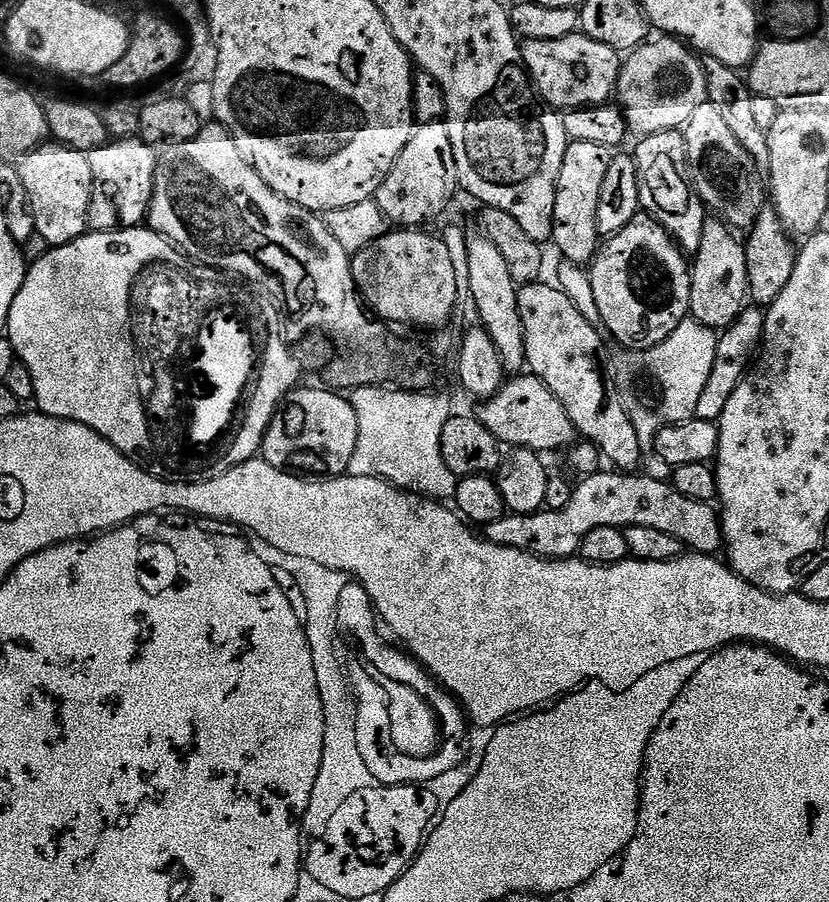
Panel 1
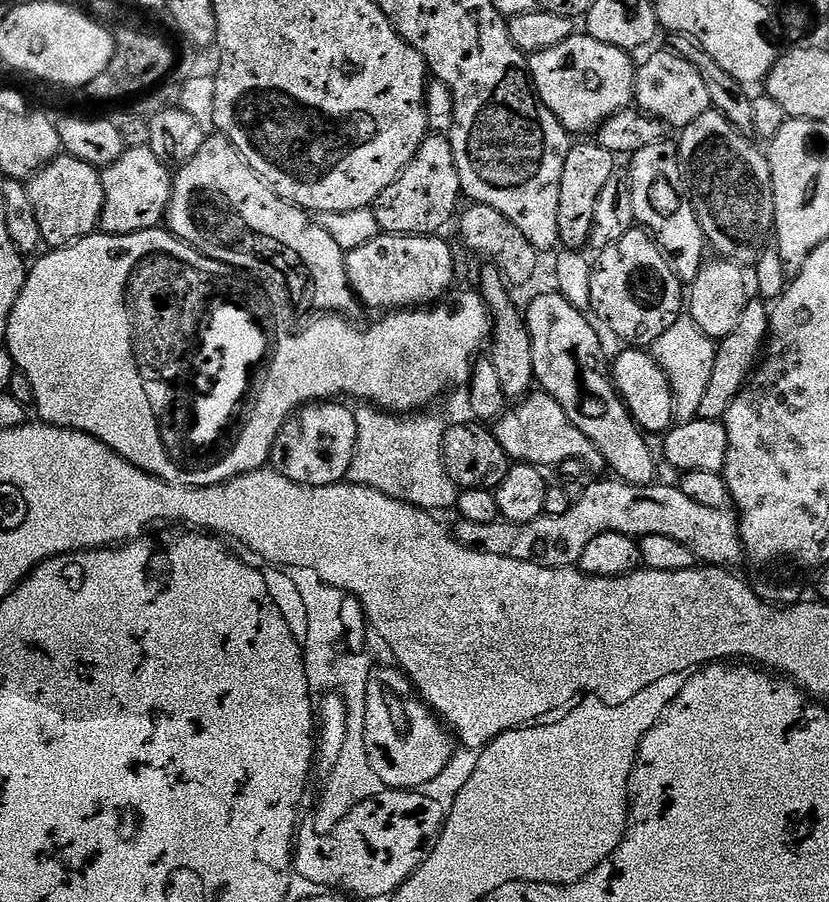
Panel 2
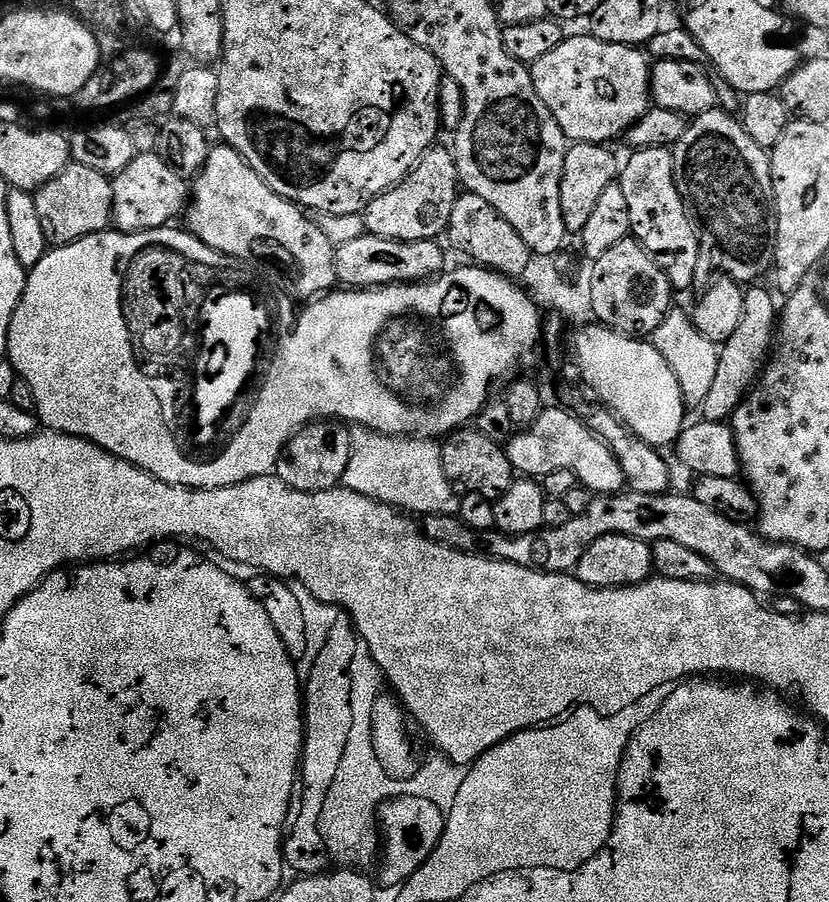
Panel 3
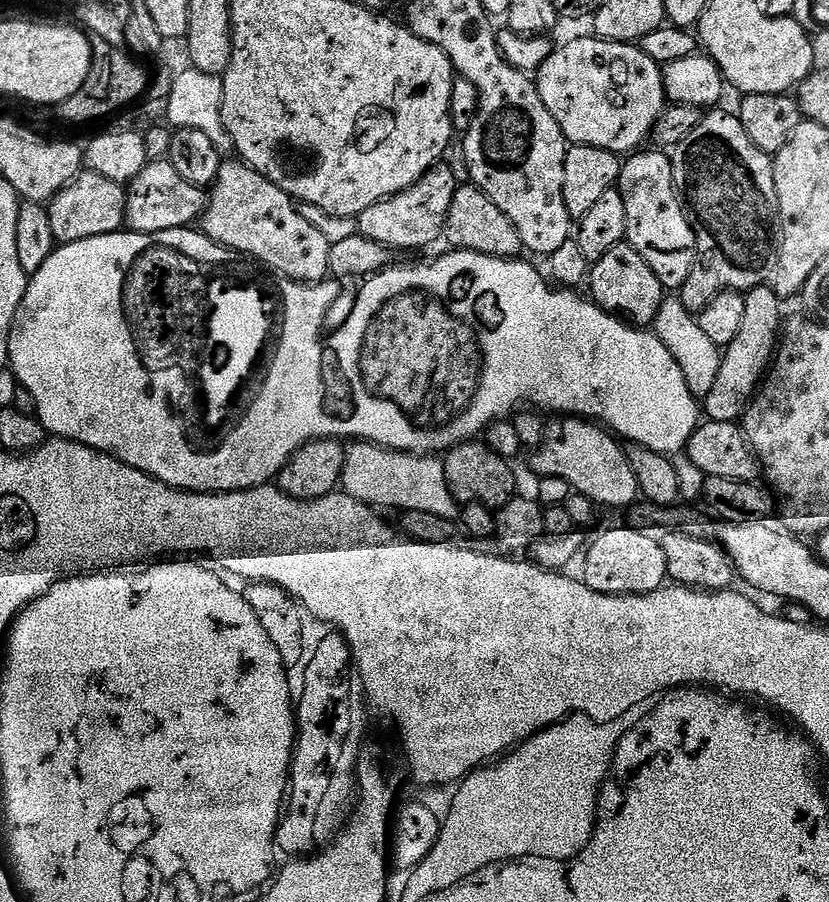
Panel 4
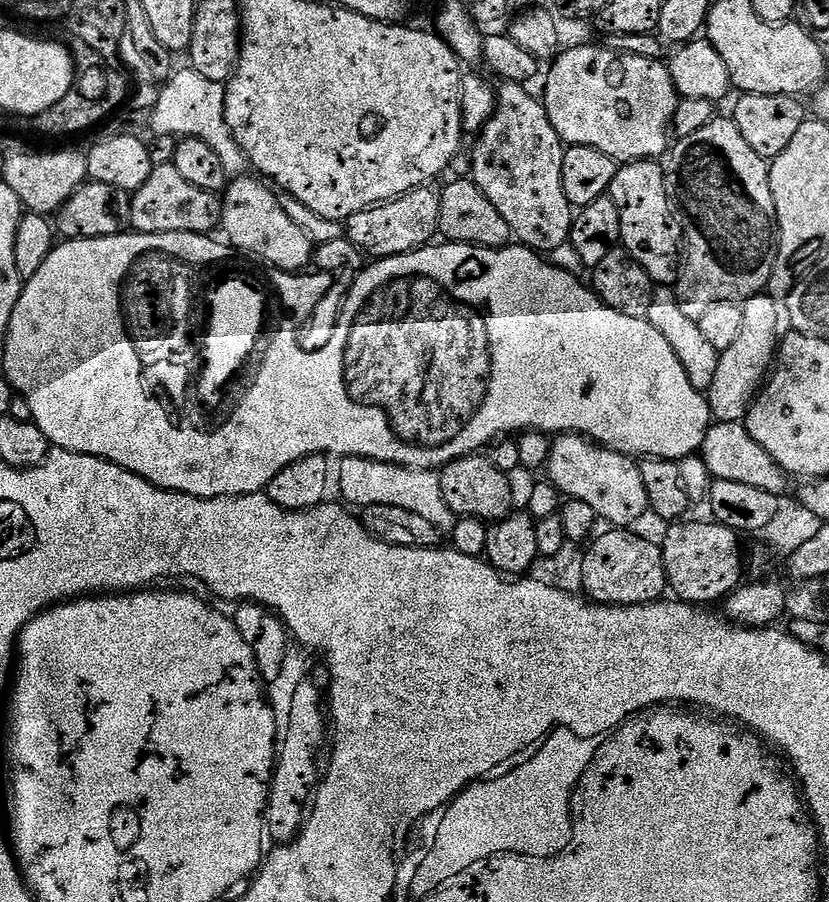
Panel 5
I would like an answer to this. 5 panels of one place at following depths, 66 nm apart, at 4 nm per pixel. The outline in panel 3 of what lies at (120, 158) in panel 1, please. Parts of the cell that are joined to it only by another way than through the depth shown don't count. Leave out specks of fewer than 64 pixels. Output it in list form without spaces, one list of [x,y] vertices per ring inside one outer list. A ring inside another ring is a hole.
[[[142,152],[126,166],[126,170],[111,177],[112,224],[122,232],[149,232],[169,227],[185,215],[190,199],[190,184],[180,176],[165,157],[156,152]]]

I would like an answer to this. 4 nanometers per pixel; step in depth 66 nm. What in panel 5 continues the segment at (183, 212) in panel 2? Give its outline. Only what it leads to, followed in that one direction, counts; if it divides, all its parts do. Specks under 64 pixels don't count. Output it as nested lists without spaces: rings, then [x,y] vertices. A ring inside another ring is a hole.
[[[245,174],[233,179],[222,192],[220,223],[222,232],[228,235],[227,243],[260,252],[268,256],[267,261],[284,271],[299,273],[307,269],[307,264],[311,265],[314,260],[313,240],[294,222],[291,211],[280,205],[281,197],[267,183],[251,180],[250,176]]]

